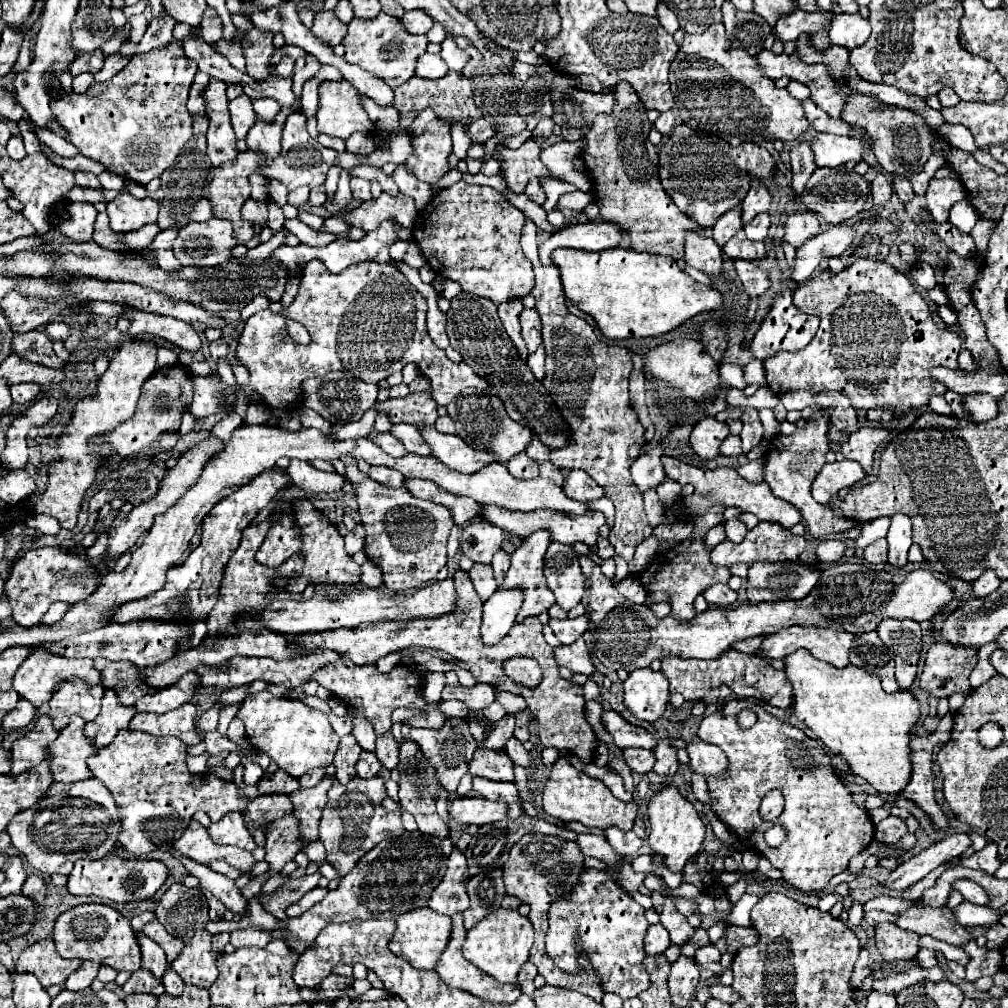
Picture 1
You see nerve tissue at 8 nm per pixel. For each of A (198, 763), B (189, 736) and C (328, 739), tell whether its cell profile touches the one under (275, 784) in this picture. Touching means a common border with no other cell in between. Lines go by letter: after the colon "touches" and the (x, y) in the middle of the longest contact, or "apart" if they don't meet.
A: apart
B: apart
C: touches (288, 773)

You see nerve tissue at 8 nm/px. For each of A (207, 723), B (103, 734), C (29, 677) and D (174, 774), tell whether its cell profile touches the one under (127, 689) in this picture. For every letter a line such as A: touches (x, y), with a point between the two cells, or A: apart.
A: apart
B: touches (118, 697)
C: touches (98, 670)
D: apart

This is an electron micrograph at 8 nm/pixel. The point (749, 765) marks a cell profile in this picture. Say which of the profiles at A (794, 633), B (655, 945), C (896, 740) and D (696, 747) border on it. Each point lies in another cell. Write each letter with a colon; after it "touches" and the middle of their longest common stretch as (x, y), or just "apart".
A: apart
B: apart
C: touches (827, 750)
D: touches (719, 749)

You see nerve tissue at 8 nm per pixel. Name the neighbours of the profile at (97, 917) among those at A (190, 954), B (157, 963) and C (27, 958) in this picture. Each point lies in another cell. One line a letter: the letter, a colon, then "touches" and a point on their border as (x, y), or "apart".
A: apart
B: touches (139, 949)
C: touches (63, 956)

